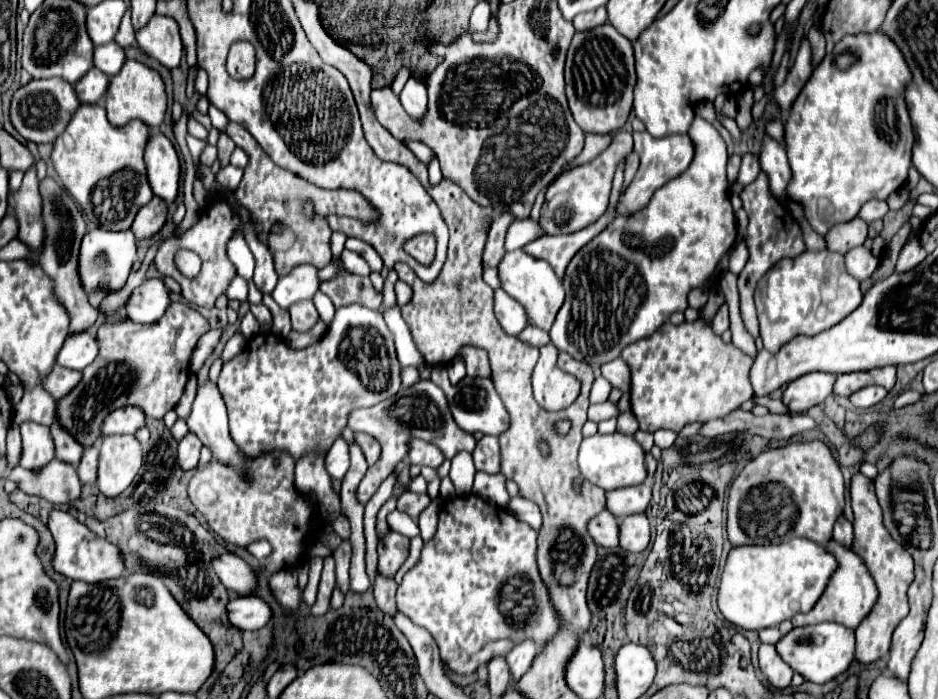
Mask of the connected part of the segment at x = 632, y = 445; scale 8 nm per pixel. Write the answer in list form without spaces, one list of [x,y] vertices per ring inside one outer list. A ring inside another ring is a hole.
[[[614,432],[614,434],[594,434],[582,440],[578,466],[582,478],[590,480],[592,484],[604,490],[616,490],[624,486],[638,486],[646,480],[646,464],[644,464],[644,450],[642,446],[628,434]]]

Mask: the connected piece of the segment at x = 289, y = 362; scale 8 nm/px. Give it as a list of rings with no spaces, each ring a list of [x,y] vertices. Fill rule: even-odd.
[[[362,304],[338,308],[336,318],[324,338],[308,348],[294,350],[276,334],[256,334],[248,340],[246,348],[250,350],[242,350],[222,366],[218,390],[228,408],[230,436],[250,458],[286,452],[294,458],[294,462],[298,462],[312,452],[326,454],[332,442],[340,438],[342,430],[346,428],[352,410],[374,406],[388,398],[388,392],[400,390],[400,364],[396,360],[392,332],[386,328],[380,312]]]

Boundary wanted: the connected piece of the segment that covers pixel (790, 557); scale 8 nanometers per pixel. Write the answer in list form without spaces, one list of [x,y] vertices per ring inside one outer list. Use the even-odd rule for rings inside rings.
[[[796,538],[786,544],[732,548],[724,566],[718,608],[724,618],[744,630],[778,626],[792,616],[810,612],[836,572],[836,558],[814,540]]]

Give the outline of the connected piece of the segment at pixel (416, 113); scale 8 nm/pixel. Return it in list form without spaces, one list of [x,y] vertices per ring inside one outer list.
[[[410,78],[400,94],[400,102],[404,106],[404,110],[414,118],[420,120],[424,116],[424,112],[428,110],[428,94],[426,94],[426,86],[420,84],[418,80]]]

